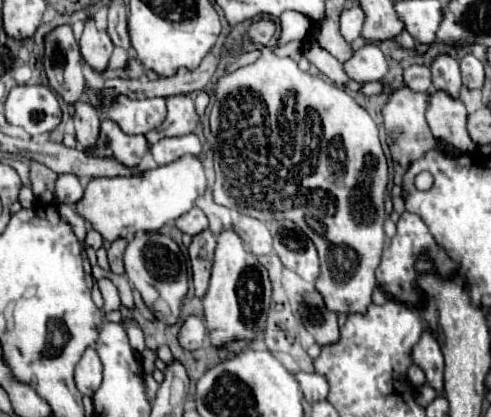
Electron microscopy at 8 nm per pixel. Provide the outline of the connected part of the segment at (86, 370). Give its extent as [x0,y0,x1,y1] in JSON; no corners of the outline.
[75,348,101,396]

